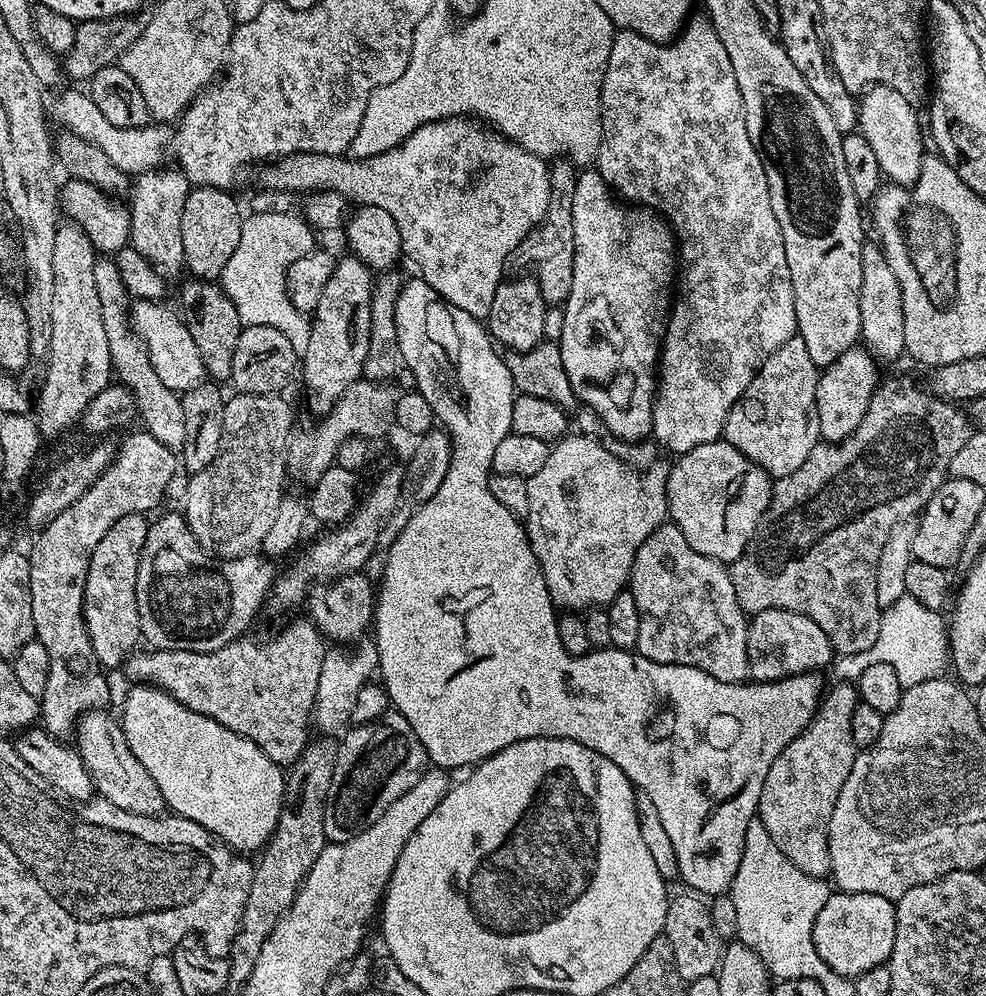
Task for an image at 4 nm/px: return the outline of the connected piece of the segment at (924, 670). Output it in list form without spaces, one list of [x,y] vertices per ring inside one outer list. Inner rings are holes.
[[[905,595],[890,607],[883,609],[878,630],[878,642],[858,658],[863,666],[886,662],[898,670],[898,682],[903,688],[918,686],[918,682],[939,680],[950,668],[950,628],[941,613],[922,606]]]

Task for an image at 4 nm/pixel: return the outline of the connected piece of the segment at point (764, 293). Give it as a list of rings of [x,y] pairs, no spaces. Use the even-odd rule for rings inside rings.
[[[695,18],[687,21],[686,27],[681,31],[675,40],[669,40],[667,44],[656,44],[652,40],[647,40],[645,36],[639,36],[637,32],[620,30],[613,35],[612,45],[610,46],[610,58],[606,62],[606,70],[604,71],[604,81],[602,82],[602,90],[600,91],[600,121],[604,127],[604,136],[600,140],[600,155],[596,157],[594,164],[598,169],[600,176],[612,189],[613,193],[619,194],[625,201],[631,202],[636,206],[651,208],[663,214],[669,225],[674,229],[675,235],[678,237],[678,291],[674,296],[674,303],[670,309],[668,318],[668,327],[662,337],[662,347],[660,350],[660,359],[658,361],[658,387],[656,395],[652,402],[652,430],[651,435],[663,447],[668,447],[672,454],[689,452],[694,450],[694,446],[702,446],[706,442],[714,442],[721,439],[724,431],[724,423],[730,414],[733,406],[740,401],[740,397],[750,386],[750,382],[759,374],[760,367],[766,362],[766,358],[770,358],[770,354],[774,354],[774,350],[778,350],[784,345],[791,336],[797,335],[796,315],[794,314],[794,290],[790,282],[790,266],[786,266],[786,246],[782,242],[782,230],[778,226],[778,218],[774,218],[774,206],[770,206],[770,186],[766,182],[766,170],[760,161],[758,150],[754,146],[754,142],[750,142],[750,134],[746,130],[746,110],[742,106],[742,90],[738,90],[738,78],[734,78],[734,66],[730,66],[730,54],[726,54],[726,46],[722,42],[722,38],[718,38],[718,34],[714,30],[711,19],[695,20]]]

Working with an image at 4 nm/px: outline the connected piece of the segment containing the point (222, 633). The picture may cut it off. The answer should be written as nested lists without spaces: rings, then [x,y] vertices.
[[[179,511],[168,512],[165,516],[153,519],[148,525],[146,546],[138,562],[138,618],[140,635],[149,640],[153,649],[194,650],[195,652],[213,652],[226,646],[231,640],[239,640],[252,624],[256,611],[264,608],[278,576],[272,569],[273,561],[263,554],[249,554],[221,558],[206,551],[198,538],[190,530],[187,520]]]

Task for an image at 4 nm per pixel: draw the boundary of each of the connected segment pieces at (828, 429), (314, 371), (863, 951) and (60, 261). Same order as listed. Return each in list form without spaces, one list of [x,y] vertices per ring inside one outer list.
[[[857,346],[846,350],[834,363],[820,372],[820,381],[816,387],[816,405],[820,435],[825,441],[839,442],[858,428],[858,422],[862,422],[862,418],[868,413],[872,395],[882,380],[876,367],[878,361],[867,347]]]
[[[346,254],[336,261],[334,274],[330,274],[330,282],[322,289],[322,298],[318,298],[318,306],[311,313],[310,346],[302,359],[302,376],[304,372],[304,388],[308,391],[308,400],[326,414],[338,402],[338,398],[356,380],[364,376],[366,354],[370,354],[370,294],[372,293],[373,269],[356,255]]]
[[[833,891],[814,922],[817,954],[838,974],[849,978],[862,975],[879,964],[888,963],[896,933],[896,906],[878,894]]]
[[[64,222],[57,227],[54,238],[54,302],[53,337],[46,357],[48,374],[44,378],[44,386],[40,390],[40,416],[38,415],[41,437],[60,436],[67,428],[81,423],[86,406],[113,379],[114,369],[110,358],[110,342],[106,342],[106,326],[102,326],[102,306],[98,298],[98,290],[94,286],[94,262],[98,253],[86,233],[71,222]]]

